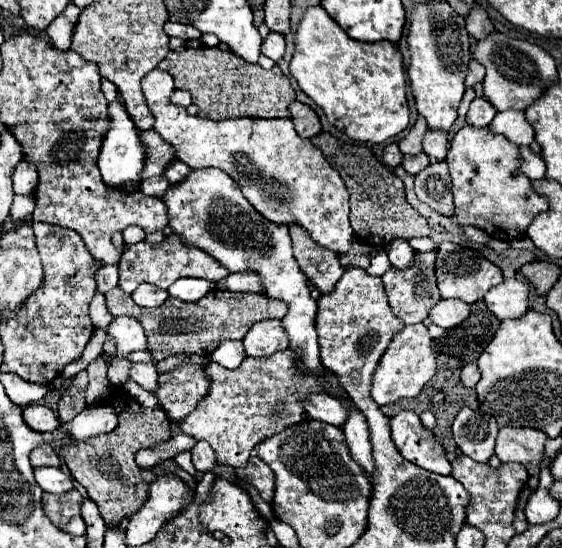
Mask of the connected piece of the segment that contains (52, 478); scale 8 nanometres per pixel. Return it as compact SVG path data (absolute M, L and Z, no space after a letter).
M34 467L34 479L36 483L48 491L48 493L66 493L70 491L74 485L72 485L72 479L70 475L64 475L60 469L56 467Z

